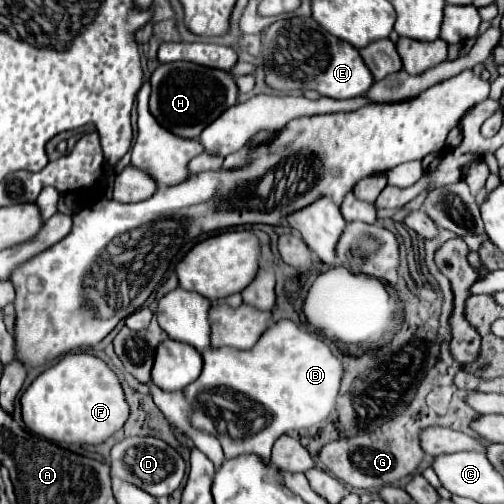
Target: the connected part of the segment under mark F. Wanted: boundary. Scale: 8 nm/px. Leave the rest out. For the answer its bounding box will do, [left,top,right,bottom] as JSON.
[21,353,129,445]

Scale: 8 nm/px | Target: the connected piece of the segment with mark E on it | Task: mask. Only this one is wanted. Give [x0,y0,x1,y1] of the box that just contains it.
[261,17,373,99]

